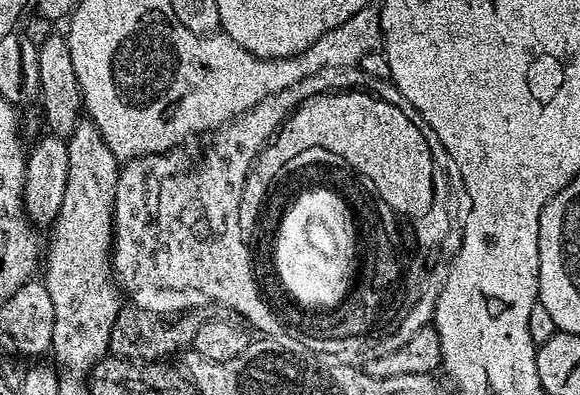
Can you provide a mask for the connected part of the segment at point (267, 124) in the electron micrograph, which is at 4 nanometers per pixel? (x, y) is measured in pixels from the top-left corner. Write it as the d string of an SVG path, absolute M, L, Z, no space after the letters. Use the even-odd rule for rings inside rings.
M337 67L314 73L312 77L306 77L304 81L298 81L296 85L290 85L288 89L265 98L251 111L245 111L237 119L231 119L225 127L191 137L162 155L146 155L143 159L123 162L118 172L114 202L112 266L117 282L124 288L125 298L142 311L146 307L170 311L175 307L186 307L188 303L200 302L204 307L219 303L220 306L243 315L247 319L245 322L258 330L259 336L268 339L287 338L287 328L278 324L277 317L262 300L258 283L254 280L250 251L242 240L245 238L240 230L240 193L244 193L244 181L248 181L248 173L258 160L258 154L295 108L317 95L331 94L335 89L347 87L369 92L371 82L372 76L358 67Z

